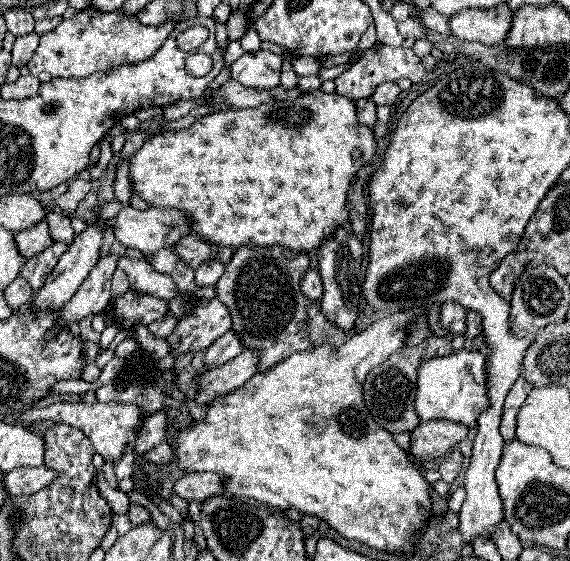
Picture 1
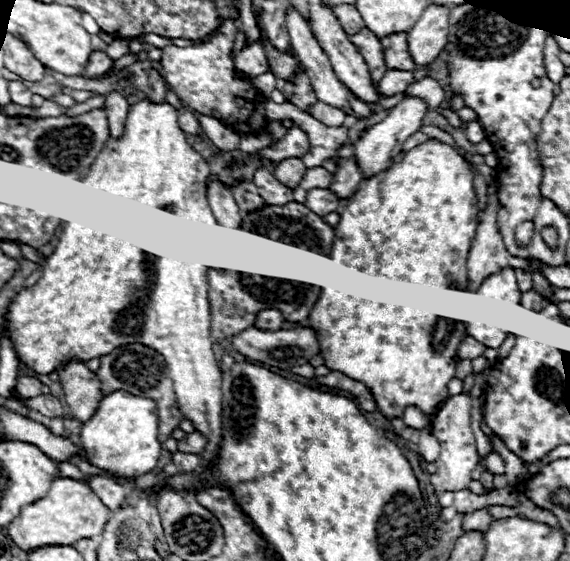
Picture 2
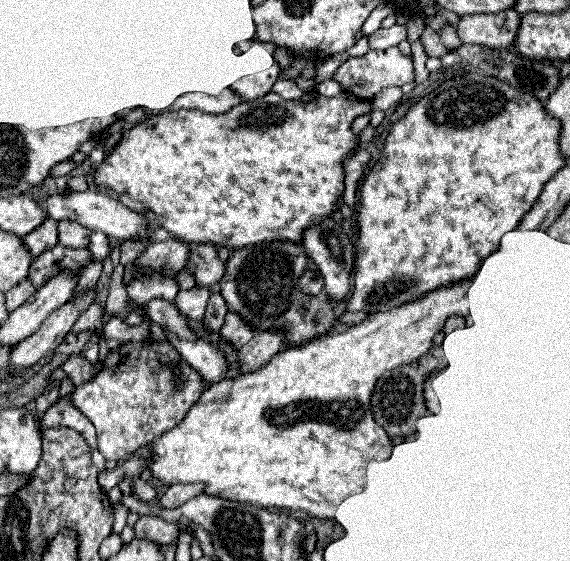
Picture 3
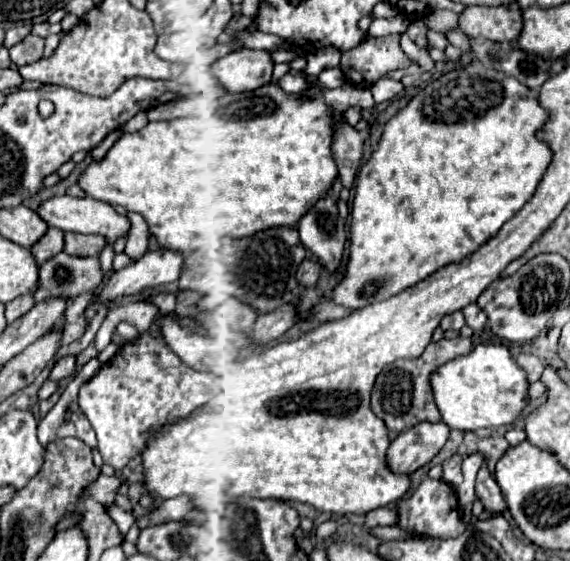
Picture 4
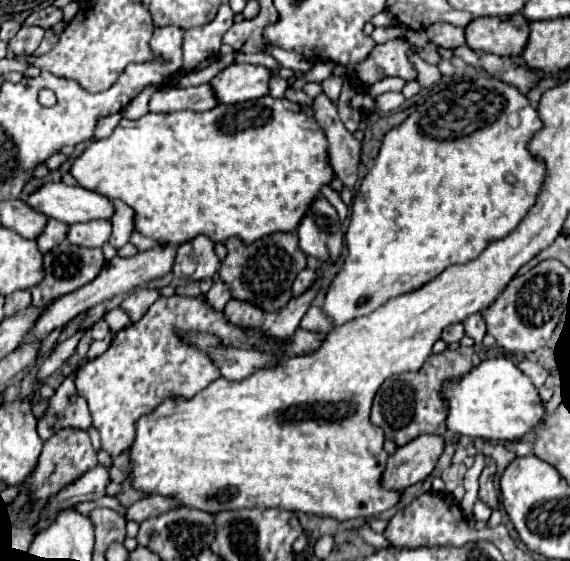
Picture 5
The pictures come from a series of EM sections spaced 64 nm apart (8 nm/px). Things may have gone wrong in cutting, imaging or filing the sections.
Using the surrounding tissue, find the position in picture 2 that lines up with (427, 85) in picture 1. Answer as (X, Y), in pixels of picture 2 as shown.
(426, 491)

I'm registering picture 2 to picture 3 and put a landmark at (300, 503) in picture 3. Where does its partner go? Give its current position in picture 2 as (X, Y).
(61, 251)

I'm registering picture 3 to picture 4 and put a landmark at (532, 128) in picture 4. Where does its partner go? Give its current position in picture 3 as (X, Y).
(533, 137)

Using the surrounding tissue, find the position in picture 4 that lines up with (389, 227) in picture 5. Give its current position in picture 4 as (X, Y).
(388, 218)

